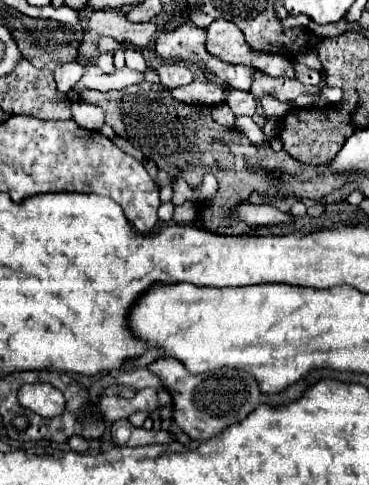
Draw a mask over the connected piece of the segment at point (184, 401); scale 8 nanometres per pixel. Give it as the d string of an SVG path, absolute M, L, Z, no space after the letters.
M162 357L148 365L148 369L164 381L166 389L172 395L172 407L174 407L174 421L176 425L190 435L190 439L212 439L214 435L222 433L226 427L240 423L244 417L248 417L260 403L266 405L288 405L298 401L298 393L290 393L290 389L284 395L278 397L266 397L258 391L256 381L248 373L240 371L218 371L210 375L190 375L186 367L176 361L174 357Z

